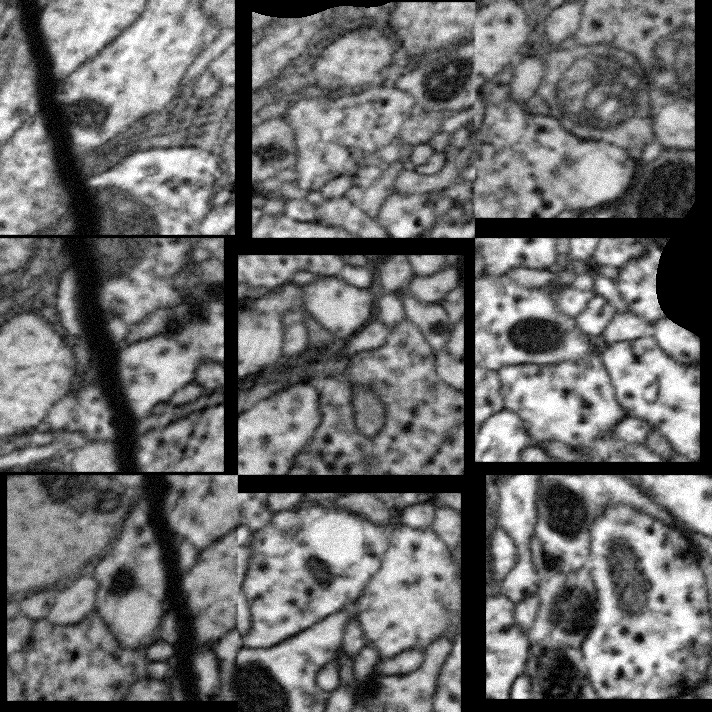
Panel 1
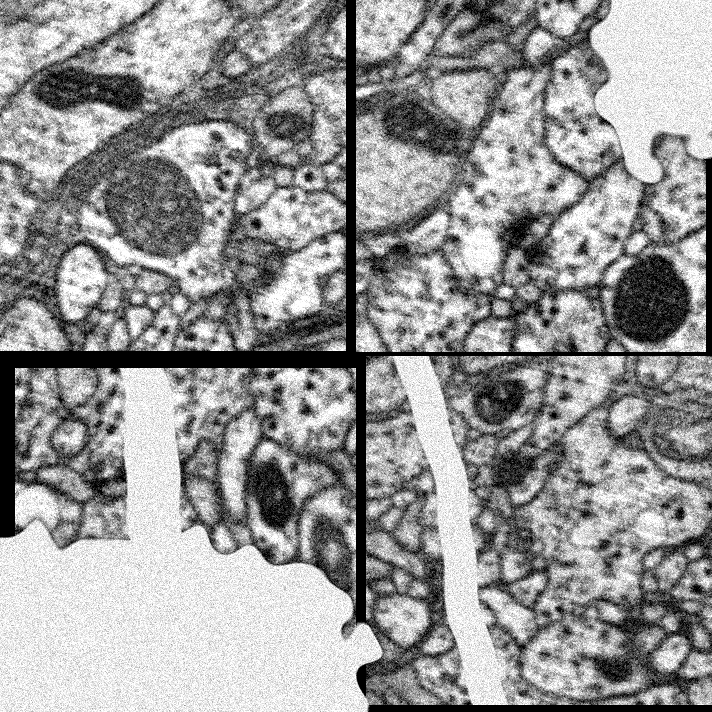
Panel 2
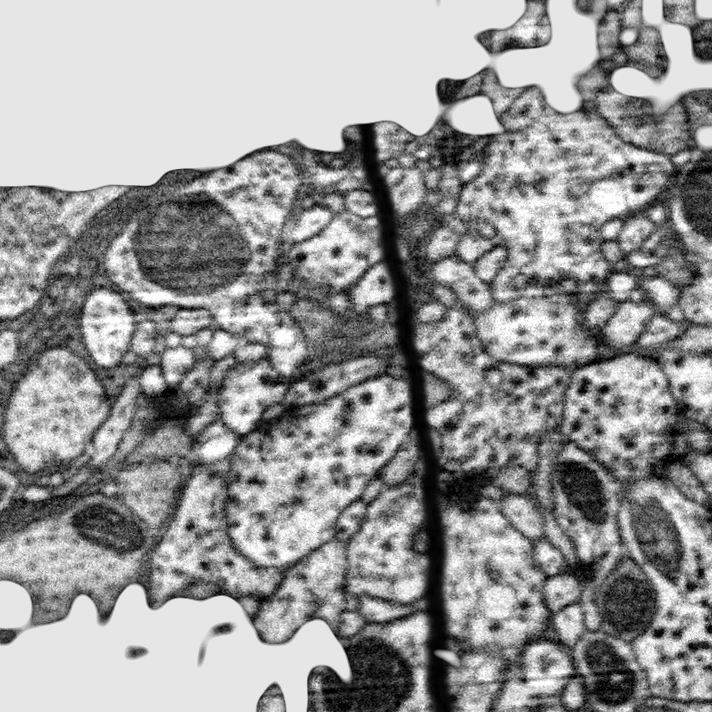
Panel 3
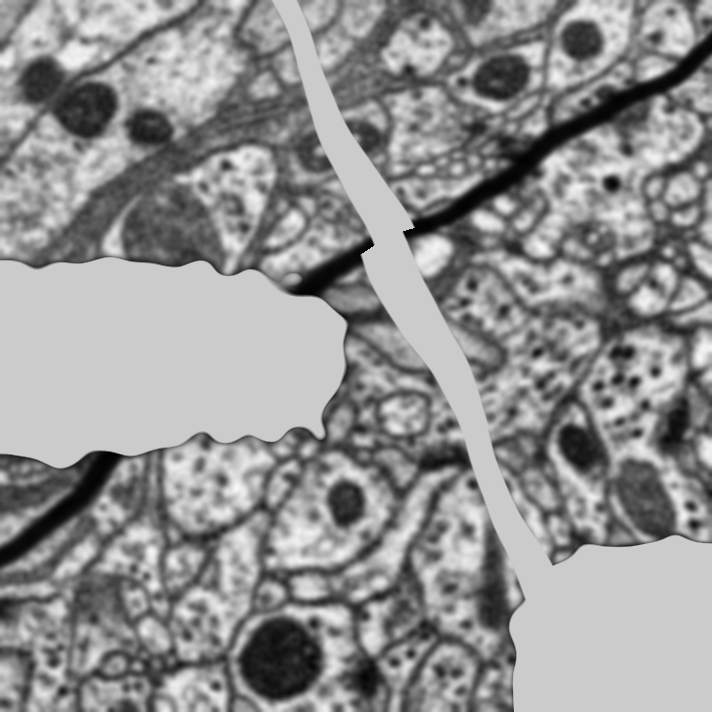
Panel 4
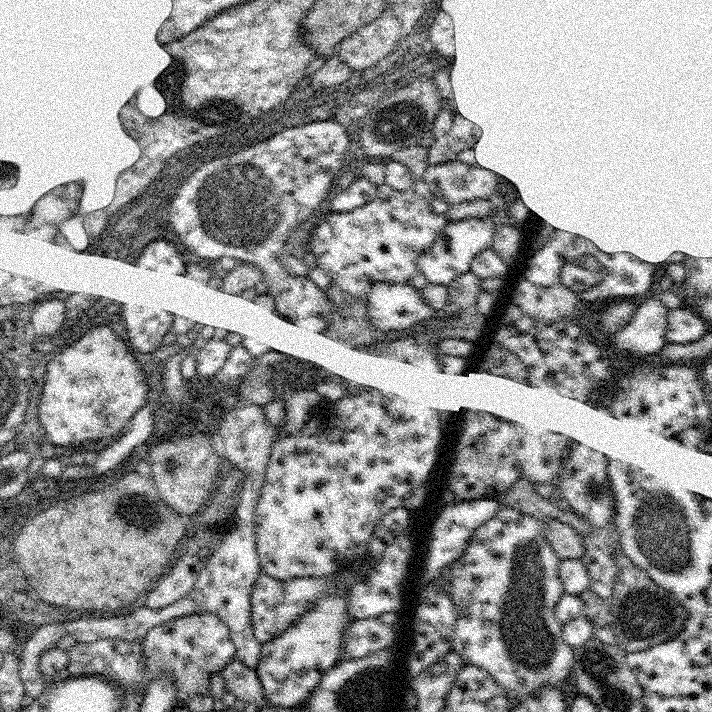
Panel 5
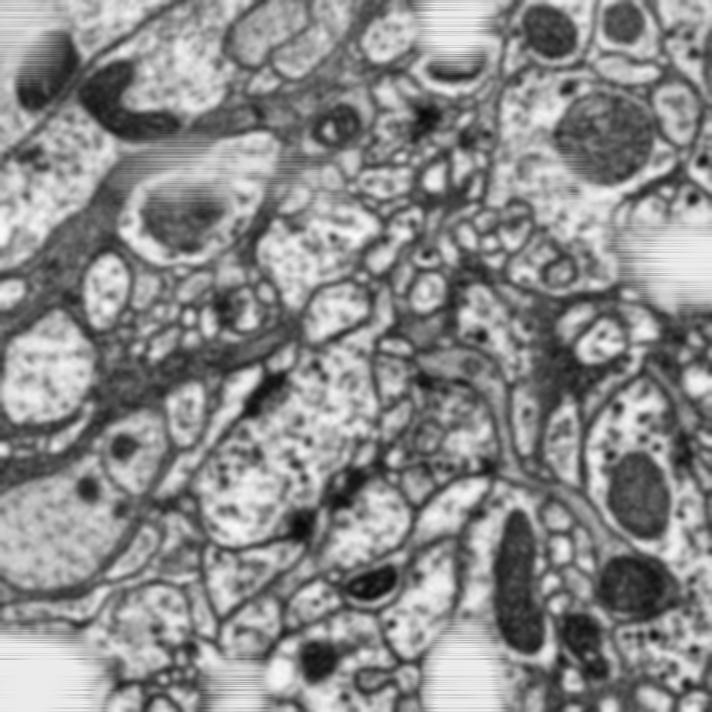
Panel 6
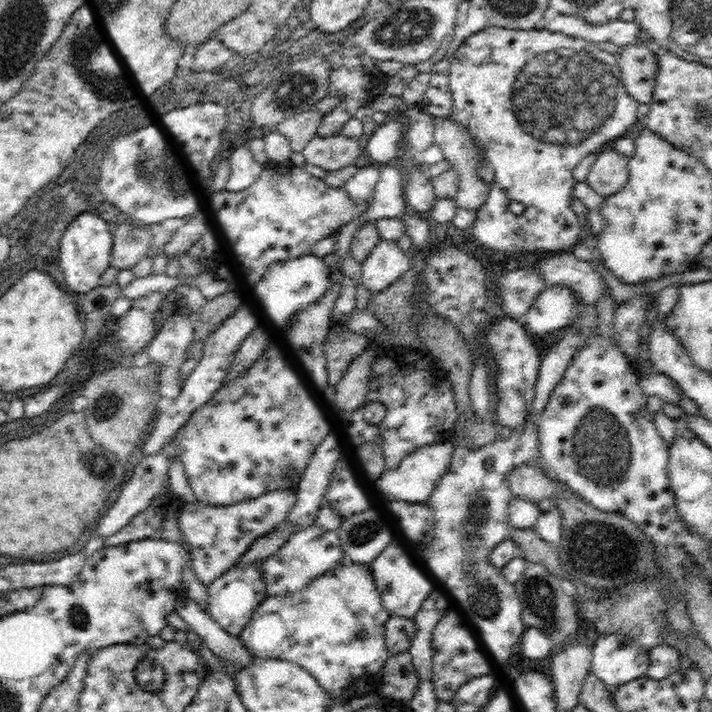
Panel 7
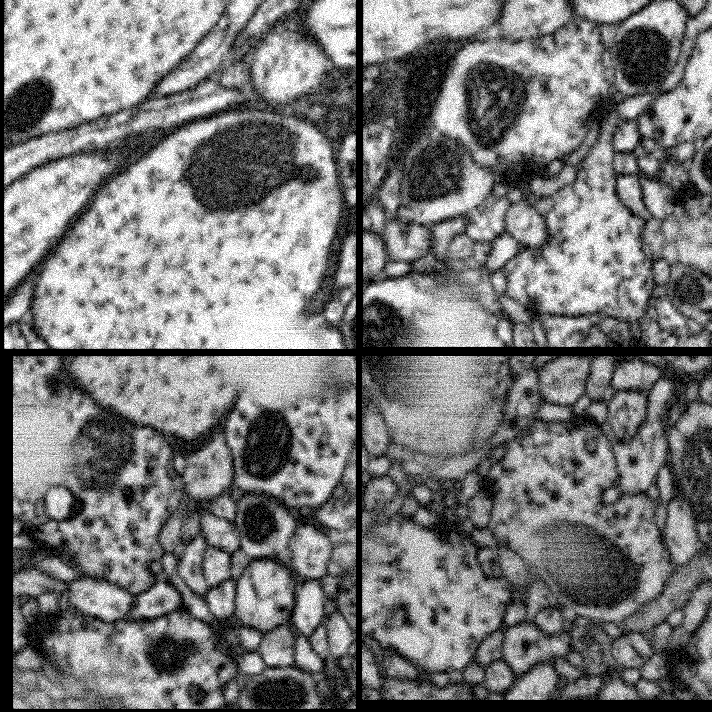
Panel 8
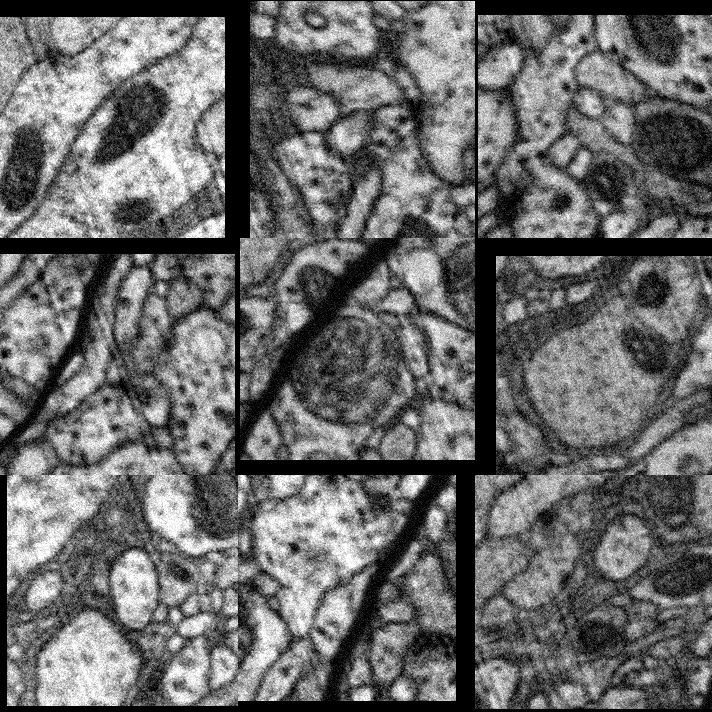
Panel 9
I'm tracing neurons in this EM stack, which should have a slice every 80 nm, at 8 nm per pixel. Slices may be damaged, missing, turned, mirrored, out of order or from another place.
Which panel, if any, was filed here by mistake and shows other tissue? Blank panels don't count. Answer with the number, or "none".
8

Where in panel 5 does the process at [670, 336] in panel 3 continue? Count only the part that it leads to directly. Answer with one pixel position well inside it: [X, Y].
[686, 326]

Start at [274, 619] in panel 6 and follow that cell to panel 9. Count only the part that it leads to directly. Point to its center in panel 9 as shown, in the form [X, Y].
[30, 463]

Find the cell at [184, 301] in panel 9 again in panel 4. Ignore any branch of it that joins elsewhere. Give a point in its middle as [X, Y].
[403, 469]

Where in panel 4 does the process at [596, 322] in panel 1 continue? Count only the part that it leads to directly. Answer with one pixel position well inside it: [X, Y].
[652, 298]

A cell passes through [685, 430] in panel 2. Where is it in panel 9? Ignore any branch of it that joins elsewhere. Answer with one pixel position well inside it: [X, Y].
[412, 340]

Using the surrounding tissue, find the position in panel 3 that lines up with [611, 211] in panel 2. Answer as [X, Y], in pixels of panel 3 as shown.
[316, 595]

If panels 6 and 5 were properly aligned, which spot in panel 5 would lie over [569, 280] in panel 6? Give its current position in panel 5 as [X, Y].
[594, 283]

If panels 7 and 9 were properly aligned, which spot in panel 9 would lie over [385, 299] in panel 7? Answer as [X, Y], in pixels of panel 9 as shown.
[400, 579]

